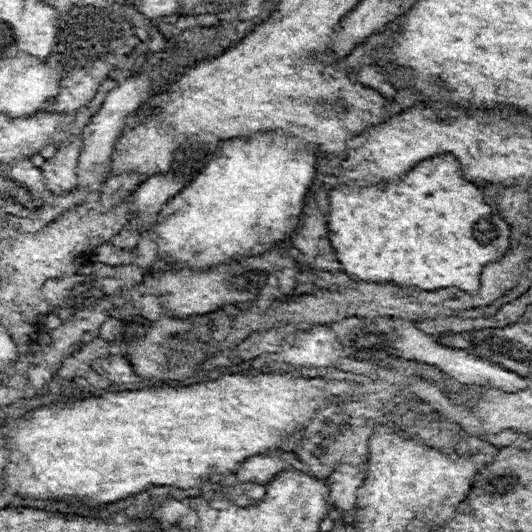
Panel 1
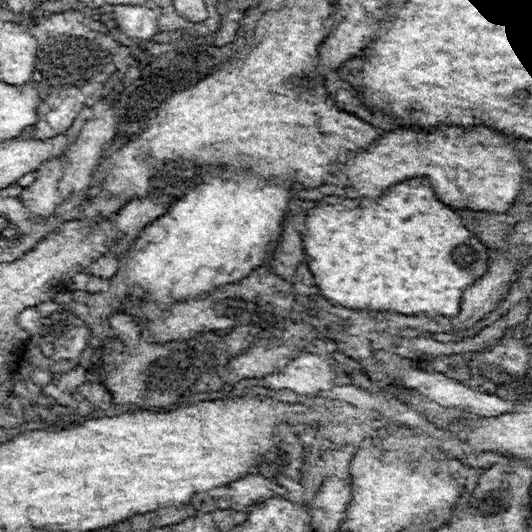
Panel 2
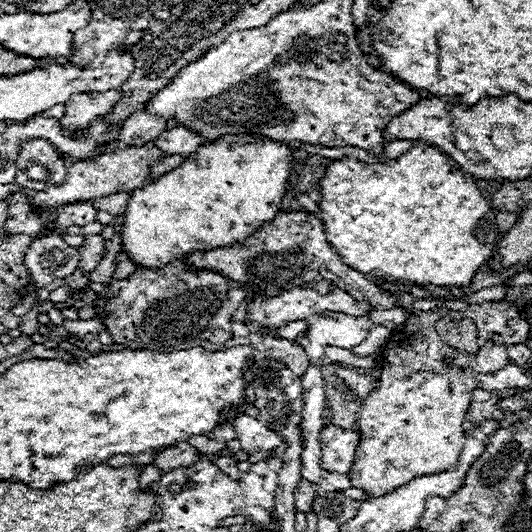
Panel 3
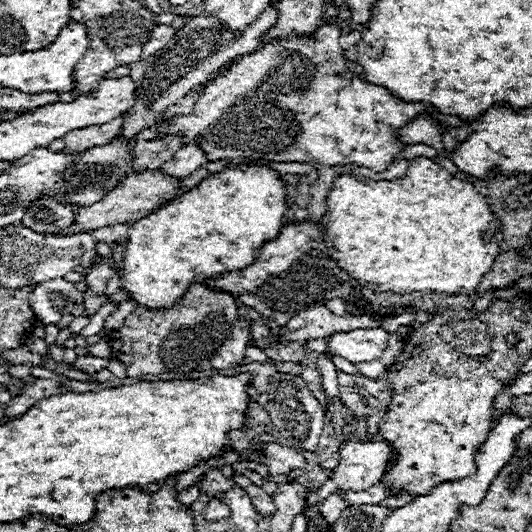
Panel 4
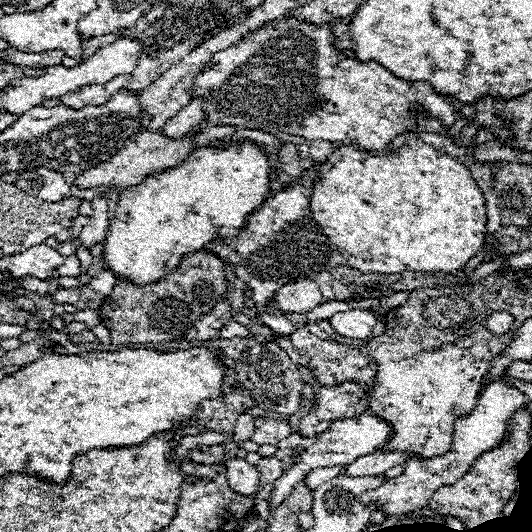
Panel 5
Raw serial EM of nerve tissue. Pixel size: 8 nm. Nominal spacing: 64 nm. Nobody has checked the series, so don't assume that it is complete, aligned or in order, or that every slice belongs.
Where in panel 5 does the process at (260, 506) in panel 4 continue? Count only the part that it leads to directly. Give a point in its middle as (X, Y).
(243, 479)

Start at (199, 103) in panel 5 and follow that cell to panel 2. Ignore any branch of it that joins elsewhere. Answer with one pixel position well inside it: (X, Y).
(138, 213)

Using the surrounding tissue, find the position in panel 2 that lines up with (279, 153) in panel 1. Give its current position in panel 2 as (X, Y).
(256, 179)

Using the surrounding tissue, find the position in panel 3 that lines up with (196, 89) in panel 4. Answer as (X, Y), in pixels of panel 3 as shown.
(202, 62)

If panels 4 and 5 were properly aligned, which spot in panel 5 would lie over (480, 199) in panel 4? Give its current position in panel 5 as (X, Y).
(472, 181)

